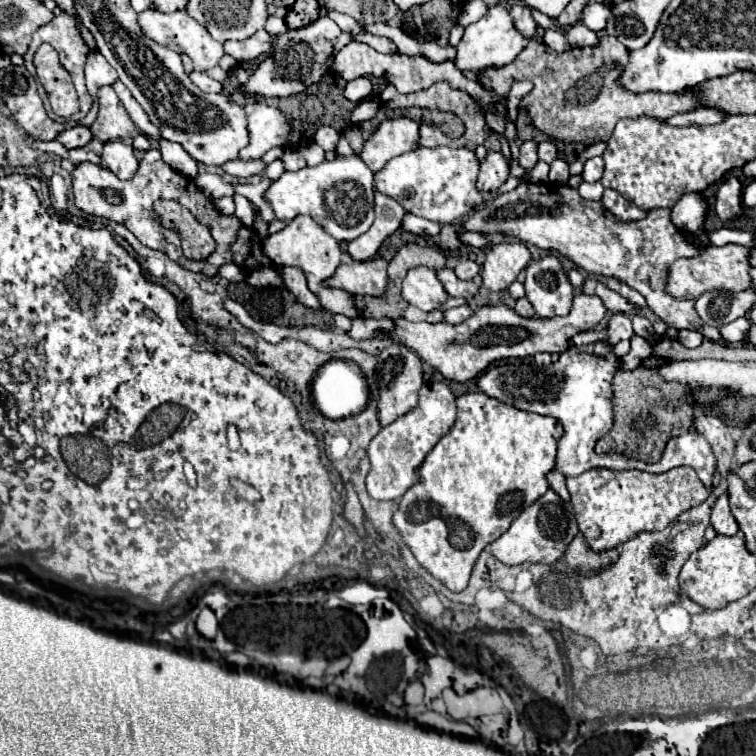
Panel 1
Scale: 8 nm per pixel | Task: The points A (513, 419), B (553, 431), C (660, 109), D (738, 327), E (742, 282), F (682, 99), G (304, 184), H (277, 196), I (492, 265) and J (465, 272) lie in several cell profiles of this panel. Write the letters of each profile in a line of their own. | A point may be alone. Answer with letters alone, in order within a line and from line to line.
A B
C F
D
E
G H
I
J

